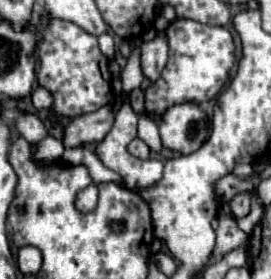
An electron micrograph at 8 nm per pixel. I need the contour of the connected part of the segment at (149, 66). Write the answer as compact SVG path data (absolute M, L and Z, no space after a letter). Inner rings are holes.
M158 34L158 38L142 44L140 56L142 56L144 78L148 78L150 82L156 82L158 74L162 74L162 66L166 66L166 58L168 58L168 46L166 46L164 34Z

